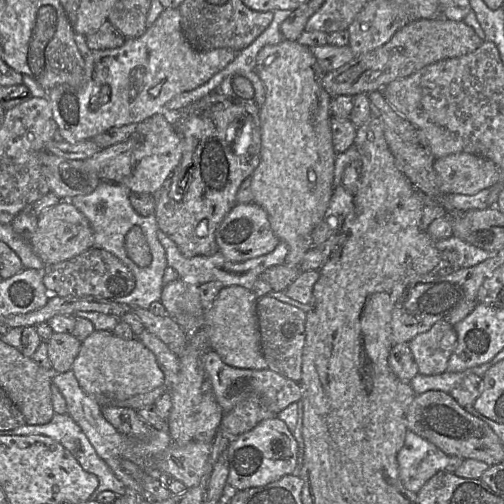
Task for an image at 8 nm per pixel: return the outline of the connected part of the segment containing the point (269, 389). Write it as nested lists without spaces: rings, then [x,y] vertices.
[[[213,350],[202,354],[206,378],[211,381],[213,392],[224,413],[230,412],[239,402],[250,396],[258,396],[267,409],[280,413],[292,403],[301,400],[301,387],[298,382],[285,378],[266,368],[262,370],[236,368],[227,365]]]

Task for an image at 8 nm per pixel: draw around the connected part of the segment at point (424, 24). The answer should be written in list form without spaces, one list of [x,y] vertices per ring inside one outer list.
[[[445,17],[418,19],[405,24],[381,47],[355,57],[337,70],[326,73],[322,86],[332,98],[382,91],[383,87],[394,80],[406,78],[435,62],[469,54],[482,43],[483,40],[474,29],[463,21],[453,21]]]

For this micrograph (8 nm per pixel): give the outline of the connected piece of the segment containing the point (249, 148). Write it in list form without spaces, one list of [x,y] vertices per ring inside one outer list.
[[[217,90],[176,114],[167,114],[183,141],[182,159],[155,197],[159,229],[176,243],[186,258],[211,256],[219,249],[215,232],[236,205],[236,194],[260,162],[259,109],[233,101]]]

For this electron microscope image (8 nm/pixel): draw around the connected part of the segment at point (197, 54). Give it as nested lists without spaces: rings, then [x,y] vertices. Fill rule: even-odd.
[[[165,8],[142,36],[126,39],[118,48],[91,50],[84,58],[81,85],[57,85],[47,92],[46,98],[59,134],[64,141],[75,144],[91,140],[112,127],[138,124],[163,112],[171,99],[206,83],[232,62],[237,54],[237,51],[228,48],[209,51],[194,49],[182,33],[178,8]],[[103,85],[110,87],[110,96],[100,94]],[[95,103],[100,106],[91,110],[90,104]]]

